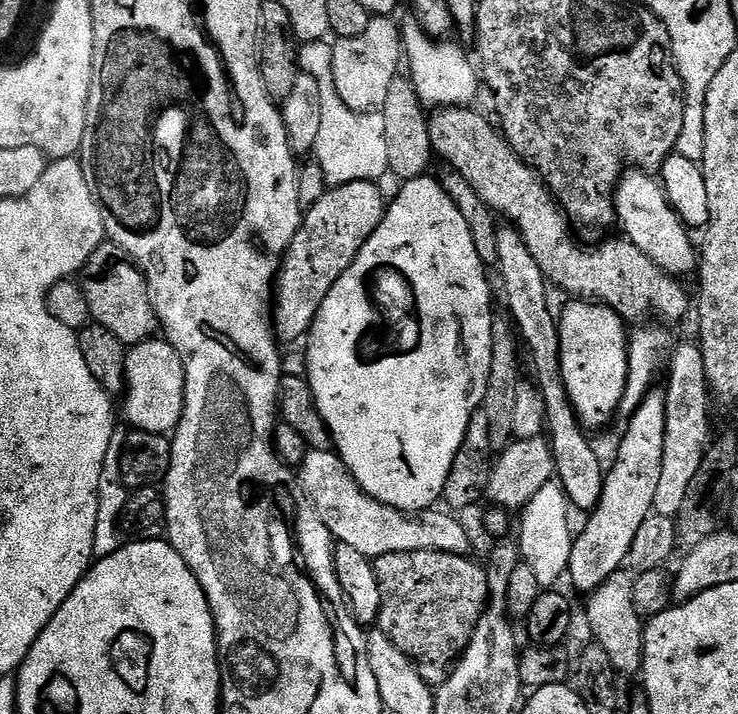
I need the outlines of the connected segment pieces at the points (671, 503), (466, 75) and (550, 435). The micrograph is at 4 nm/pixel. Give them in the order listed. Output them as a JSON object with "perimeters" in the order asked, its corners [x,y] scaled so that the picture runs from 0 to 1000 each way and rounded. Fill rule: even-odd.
{"perimeters":[[[[947,480],[921,482],[912,486],[902,510],[905,543],[898,545],[902,557],[902,625],[897,633],[897,664],[892,669],[892,688],[886,690],[883,714],[888,721],[916,724],[924,714],[930,686],[935,686],[935,674],[946,664],[951,641],[959,633],[966,615],[965,588],[959,584],[962,545],[957,529],[957,507],[951,501]]],[[[557,32],[545,39],[545,73],[550,80],[550,95],[558,99],[556,111],[569,133],[569,141],[576,148],[591,151],[627,151],[638,147],[645,127],[653,123],[646,91],[634,85],[633,76],[621,63],[602,62],[607,59],[581,50],[568,32]]],[[[692,317],[673,318],[675,361],[671,374],[678,375],[678,392],[683,396],[683,420],[688,424],[687,438],[707,478],[721,497],[721,515],[726,520],[725,536],[738,559],[740,615],[748,623],[748,640],[753,648],[756,675],[770,693],[776,713],[787,711],[801,720],[810,709],[818,685],[821,650],[813,646],[814,634],[802,623],[798,606],[789,598],[778,569],[767,552],[767,535],[762,529],[759,506],[759,455],[755,438],[743,427],[745,399],[737,391],[724,356],[707,339],[707,328]]]]}

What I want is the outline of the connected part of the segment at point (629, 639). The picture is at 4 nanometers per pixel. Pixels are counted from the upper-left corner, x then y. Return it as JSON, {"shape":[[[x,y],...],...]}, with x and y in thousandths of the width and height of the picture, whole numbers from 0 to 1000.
{"shape":[[[841,798],[831,804],[816,821],[810,821],[795,836],[797,880],[802,884],[801,895],[821,910],[827,927],[835,934],[841,948],[856,947],[873,934],[873,877],[874,870],[859,854],[859,807],[855,800]]]}

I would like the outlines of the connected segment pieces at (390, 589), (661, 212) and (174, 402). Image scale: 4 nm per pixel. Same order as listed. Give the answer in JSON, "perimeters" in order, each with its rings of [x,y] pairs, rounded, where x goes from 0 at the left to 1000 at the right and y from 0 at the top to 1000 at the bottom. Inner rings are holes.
{"perimeters":[[[[541,773],[539,776],[523,776],[522,779],[508,780],[509,808],[512,810],[512,826],[518,829],[518,849],[515,850],[515,867],[512,870],[514,884],[523,888],[523,894],[528,894],[528,899],[534,899],[534,905],[539,905],[539,910],[545,910],[545,916],[557,919],[564,934],[569,937],[572,950],[579,958],[595,961],[600,958],[604,943],[608,940],[610,931],[625,917],[627,909],[634,906],[637,894],[645,881],[648,867],[648,846],[645,852],[645,796],[634,786],[634,782],[623,782],[617,786],[618,790],[612,796],[612,819],[606,824],[602,819],[602,807],[596,801],[585,801],[580,807],[580,783],[579,773]]],[[[851,238],[835,261],[835,307],[846,318],[844,329],[870,356],[879,359],[898,381],[913,388],[928,389],[944,380],[946,347],[938,343],[934,321],[905,287],[898,262],[879,242],[871,238]],[[886,252],[886,254],[883,254]]],[[[226,475],[194,476],[173,487],[168,520],[171,556],[168,571],[180,601],[191,605],[237,606],[249,578],[249,508]]]]}

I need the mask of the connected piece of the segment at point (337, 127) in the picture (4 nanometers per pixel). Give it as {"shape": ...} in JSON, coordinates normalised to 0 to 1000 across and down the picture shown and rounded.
{"shape":[[[449,60],[412,62],[405,69],[404,83],[407,99],[420,104],[420,109],[425,109],[431,115],[431,126],[436,126],[436,176],[425,209],[425,223],[436,232],[436,244],[442,244],[444,259],[473,258],[486,252],[519,254],[519,246],[527,245],[526,223],[523,221],[523,171],[519,155],[481,157],[474,154],[474,148],[469,148],[469,143],[463,143],[463,137],[458,137],[458,126],[453,120],[453,104],[450,102]]]}

